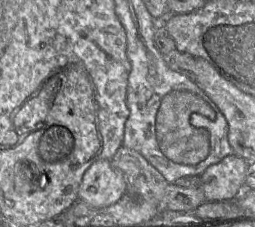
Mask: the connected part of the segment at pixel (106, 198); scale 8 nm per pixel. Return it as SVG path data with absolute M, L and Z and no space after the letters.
M110 160L94 162L84 173L78 190L78 200L94 208L103 208L115 204L126 193L126 182L120 170L114 168Z

